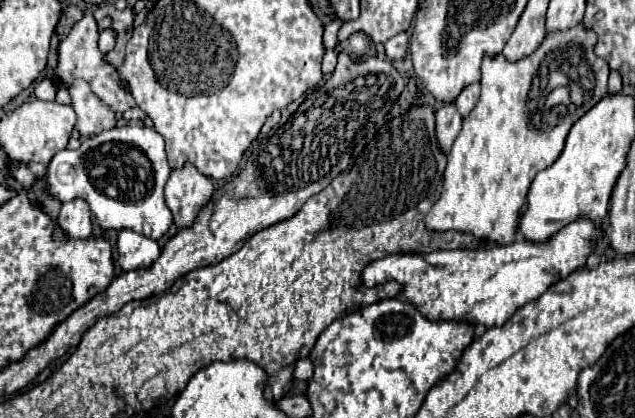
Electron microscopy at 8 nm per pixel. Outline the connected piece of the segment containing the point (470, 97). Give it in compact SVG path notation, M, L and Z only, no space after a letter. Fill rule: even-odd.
M472 83L472 85L468 85L468 87L464 87L460 91L460 95L456 97L454 103L456 103L456 107L458 107L462 117L466 117L472 111L472 107L478 101L478 95L480 95L480 83Z

